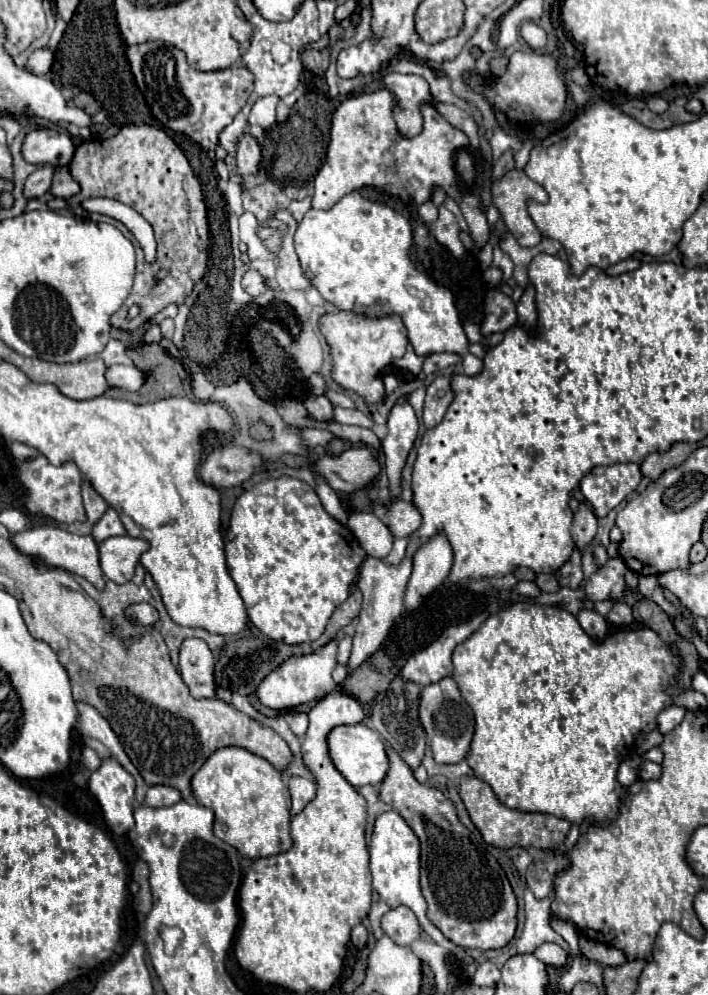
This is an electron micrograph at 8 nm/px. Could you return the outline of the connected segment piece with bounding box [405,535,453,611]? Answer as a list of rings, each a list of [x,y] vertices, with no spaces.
[[[443,535],[431,537],[415,555],[413,555],[413,573],[407,583],[405,609],[417,609],[421,601],[437,589],[453,565],[453,551],[449,541]]]

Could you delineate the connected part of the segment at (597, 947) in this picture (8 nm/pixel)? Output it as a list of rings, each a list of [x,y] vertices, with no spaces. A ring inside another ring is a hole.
[[[579,937],[579,949],[591,963],[599,963],[605,967],[617,967],[625,963],[625,955],[619,949],[601,945],[597,941],[589,941],[585,937]]]

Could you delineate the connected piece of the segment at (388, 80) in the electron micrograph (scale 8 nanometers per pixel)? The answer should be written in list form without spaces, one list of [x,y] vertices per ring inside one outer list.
[[[387,73],[383,83],[397,97],[397,107],[393,109],[393,119],[397,121],[399,131],[407,137],[407,133],[421,131],[423,119],[419,113],[419,103],[431,103],[433,97],[429,93],[429,85],[419,75],[403,75],[403,73]]]

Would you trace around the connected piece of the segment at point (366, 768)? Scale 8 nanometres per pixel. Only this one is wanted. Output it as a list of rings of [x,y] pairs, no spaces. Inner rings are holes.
[[[363,723],[357,725],[339,725],[329,731],[327,737],[327,747],[329,747],[329,757],[335,765],[335,769],[355,787],[363,785],[377,785],[383,781],[387,773],[387,755],[385,755],[385,741],[379,733],[371,731]]]

